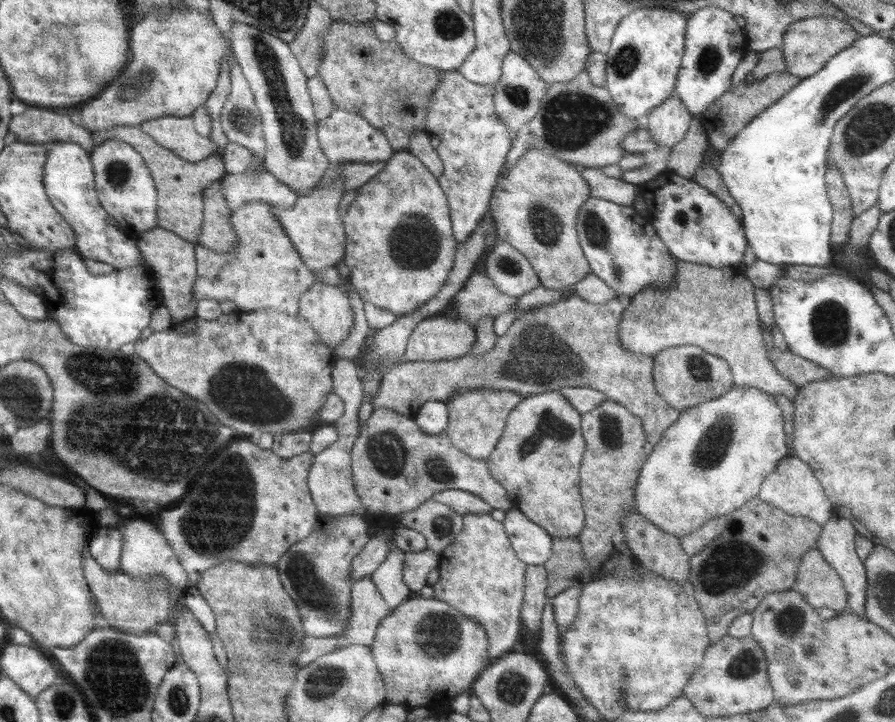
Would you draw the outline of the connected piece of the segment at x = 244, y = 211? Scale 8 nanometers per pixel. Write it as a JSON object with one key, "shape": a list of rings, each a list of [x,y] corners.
{"shape":[[[248,202],[242,208],[231,213],[230,222],[235,230],[235,244],[233,250],[227,254],[219,254],[203,244],[194,243],[197,258],[197,277],[194,283],[193,299],[210,299],[232,301],[240,311],[278,311],[289,315],[299,314],[300,297],[314,283],[317,278],[328,284],[344,284],[349,294],[349,303],[353,308],[354,324],[348,337],[334,350],[337,358],[356,359],[361,354],[362,341],[374,335],[373,328],[366,320],[364,303],[360,295],[347,284],[340,273],[328,268],[318,274],[310,272],[292,241],[285,235],[282,225],[273,208],[266,202]]]}

